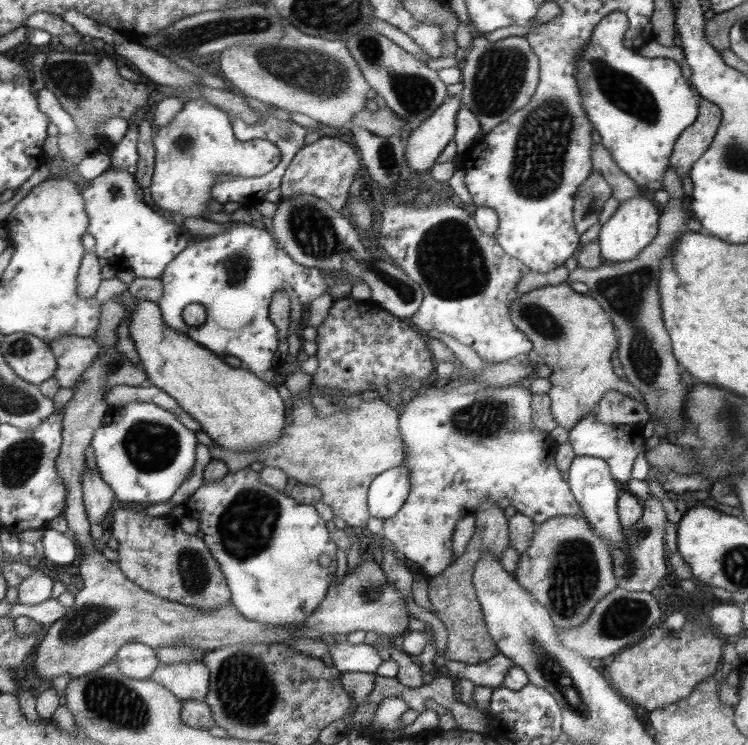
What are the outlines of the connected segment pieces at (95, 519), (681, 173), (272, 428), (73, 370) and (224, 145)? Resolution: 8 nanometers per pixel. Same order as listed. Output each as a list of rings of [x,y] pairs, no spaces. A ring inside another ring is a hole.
[[[85,466],[82,475],[82,486],[85,511],[90,524],[100,525],[114,504],[114,499],[116,499],[114,491],[102,480],[99,469],[92,471],[88,466]]]
[[[703,98],[697,121],[678,138],[677,145],[672,150],[672,161],[669,167],[674,168],[674,173],[680,179],[693,170],[694,163],[713,145],[722,119],[721,107]]]
[[[120,296],[116,298],[127,306],[131,334],[141,357],[140,366],[151,384],[180,404],[180,409],[196,419],[201,430],[214,442],[230,452],[246,452],[277,441],[282,436],[286,414],[276,388],[247,368],[228,365],[220,355],[189,335],[172,330],[164,321],[159,303],[136,298],[136,304],[133,304]]]
[[[63,336],[49,343],[57,354],[56,382],[59,388],[72,389],[79,376],[98,358],[99,344],[93,337]]]
[[[195,97],[185,103],[185,108],[177,114],[170,125],[154,131],[153,141],[156,165],[149,187],[152,199],[162,212],[180,214],[182,218],[207,218],[205,214],[209,212],[208,204],[213,200],[213,186],[220,175],[255,178],[270,173],[281,162],[280,150],[276,145],[262,139],[241,142],[234,135],[232,117],[228,112]]]

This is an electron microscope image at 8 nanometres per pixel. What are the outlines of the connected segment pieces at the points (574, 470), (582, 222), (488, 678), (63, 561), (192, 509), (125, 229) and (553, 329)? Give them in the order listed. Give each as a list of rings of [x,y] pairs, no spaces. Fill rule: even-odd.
[[[576,455],[568,470],[568,478],[571,490],[574,491],[574,498],[577,498],[581,505],[581,514],[589,521],[592,529],[605,538],[609,546],[627,548],[627,536],[624,534],[618,514],[617,501],[620,499],[620,494],[618,486],[615,485],[617,479],[613,477],[608,463],[598,457]]]
[[[596,170],[578,186],[574,194],[573,219],[579,235],[599,222],[600,213],[612,196],[610,183]]]
[[[501,653],[486,662],[476,665],[456,661],[449,663],[451,673],[454,677],[458,679],[462,677],[470,679],[475,688],[486,686],[486,688],[492,688],[492,690],[496,690],[499,686],[502,686],[506,675],[508,675],[508,671],[514,665],[514,661],[508,660],[506,655],[502,655]]]
[[[48,526],[43,529],[41,541],[44,547],[44,558],[48,558],[54,564],[66,566],[78,556],[79,545],[74,542],[76,539],[73,532],[68,529],[64,533],[56,531]]]
[[[240,469],[229,473],[218,482],[204,482],[204,484],[196,490],[194,494],[184,503],[186,515],[190,518],[196,518],[199,522],[200,532],[204,532],[206,546],[210,546],[209,550],[213,553],[213,557],[221,565],[221,569],[225,573],[225,577],[229,581],[229,587],[232,591],[232,605],[242,612],[242,615],[250,621],[256,621],[262,624],[274,625],[276,627],[284,627],[290,629],[292,627],[302,628],[306,619],[316,611],[325,601],[325,596],[329,594],[330,585],[335,582],[334,572],[336,572],[336,549],[337,543],[332,539],[332,535],[328,533],[326,521],[318,515],[318,511],[314,509],[314,505],[298,503],[294,498],[284,496],[284,492],[280,492],[259,480],[259,472],[248,469]],[[321,554],[328,554],[332,562],[328,567],[322,567],[318,563]]]
[[[106,170],[94,180],[82,181],[85,192],[86,208],[89,215],[89,228],[87,232],[96,241],[95,253],[100,258],[107,258],[110,266],[116,271],[132,271],[134,275],[144,279],[160,278],[165,270],[173,263],[173,260],[188,246],[190,234],[184,234],[184,227],[176,224],[168,224],[162,216],[158,216],[154,210],[150,210],[144,202],[142,188],[136,184],[132,174],[122,170]],[[116,186],[117,192],[112,191]]]
[[[564,282],[519,295],[509,307],[511,321],[533,342],[532,355],[552,369],[548,377],[552,387],[547,394],[553,398],[557,426],[569,431],[582,417],[594,412],[601,398],[611,390],[638,399],[646,407],[640,391],[612,372],[612,354],[619,348],[619,342],[610,316],[595,298],[574,292]]]

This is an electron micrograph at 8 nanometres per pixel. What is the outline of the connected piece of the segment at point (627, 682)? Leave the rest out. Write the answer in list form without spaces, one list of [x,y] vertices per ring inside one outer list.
[[[687,618],[686,626],[680,633],[666,631],[660,626],[644,641],[616,655],[615,660],[608,665],[607,674],[610,682],[624,698],[652,712],[688,698],[706,678],[718,674],[723,662],[723,649],[722,642],[713,634],[713,628],[702,627],[702,624],[696,623],[694,619]]]

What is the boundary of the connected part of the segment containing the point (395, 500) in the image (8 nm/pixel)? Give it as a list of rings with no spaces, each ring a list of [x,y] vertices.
[[[406,454],[402,464],[393,469],[385,470],[385,472],[378,476],[369,486],[368,501],[369,511],[372,516],[387,520],[387,518],[396,514],[398,510],[402,508],[402,505],[405,504],[411,491],[411,472],[407,469],[407,464],[404,463],[404,461],[406,461]]]

